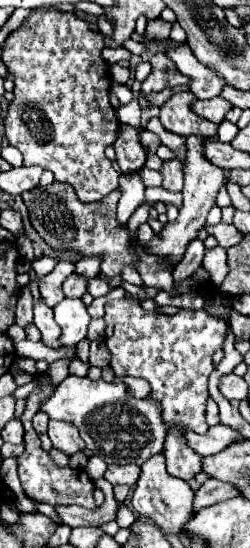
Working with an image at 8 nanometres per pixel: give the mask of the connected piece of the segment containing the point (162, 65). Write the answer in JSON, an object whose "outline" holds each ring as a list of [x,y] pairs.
{"outline":[[[163,52],[153,54],[149,58],[149,62],[151,62],[151,74],[141,84],[143,94],[158,93],[160,92],[158,90],[165,90],[167,86],[177,86],[177,82],[183,82],[183,86],[185,86],[185,76],[181,76],[173,68],[173,62]]]}

